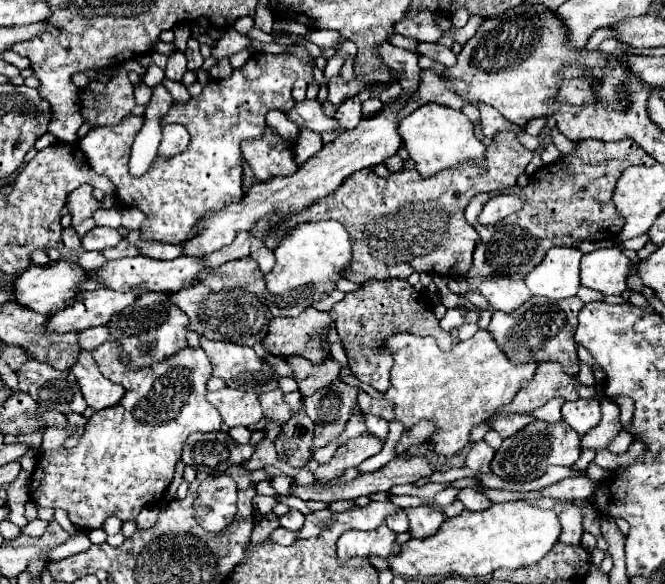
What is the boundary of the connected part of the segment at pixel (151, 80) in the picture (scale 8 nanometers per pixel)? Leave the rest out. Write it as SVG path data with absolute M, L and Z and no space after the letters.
M152 64L152 66L148 68L148 74L144 76L144 84L148 84L148 86L156 86L156 84L160 84L162 80L164 80L164 70L162 70L160 66Z

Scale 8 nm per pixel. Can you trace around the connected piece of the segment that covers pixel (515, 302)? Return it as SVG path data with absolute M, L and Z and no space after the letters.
M508 276L484 280L478 292L494 306L494 310L502 312L512 312L530 298L526 282L522 278L508 278Z

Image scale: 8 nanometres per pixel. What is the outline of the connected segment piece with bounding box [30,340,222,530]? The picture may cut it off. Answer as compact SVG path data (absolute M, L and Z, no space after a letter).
M112 340L96 346L92 356L104 378L124 386L124 398L116 406L96 412L74 448L58 448L42 454L30 490L30 498L36 506L66 510L72 524L82 530L102 528L108 516L118 516L122 522L136 520L144 506L158 506L174 478L174 466L180 460L184 438L188 438L190 432L210 432L222 424L218 410L206 400L206 382L212 376L212 368L208 366L204 350L186 346L180 354L144 370L124 370L120 366L120 346Z

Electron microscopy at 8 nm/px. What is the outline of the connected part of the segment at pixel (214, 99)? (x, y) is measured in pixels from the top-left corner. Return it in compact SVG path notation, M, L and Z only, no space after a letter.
M292 46L290 54L252 54L252 58L238 70L232 72L226 80L210 80L208 86L202 90L200 96L190 98L188 102L174 102L166 116L162 116L160 126L166 124L182 124L190 132L190 144L182 154L176 154L176 158L162 158L158 156L146 174L132 176L128 172L128 160L130 160L130 146L134 142L134 136L140 132L144 124L144 116L128 116L116 126L96 126L92 128L82 140L80 148L88 158L88 164L94 172L108 176L116 186L116 196L124 206L136 206L146 218L140 228L142 240L154 240L164 244L178 244L194 236L196 226L200 220L206 218L208 212L220 212L232 202L242 200L242 154L240 154L240 142L248 138L258 138L264 132L264 116L268 110L290 110L294 106L292 100L292 86L298 78L310 82L312 76L312 64L314 58L308 54L302 46Z

